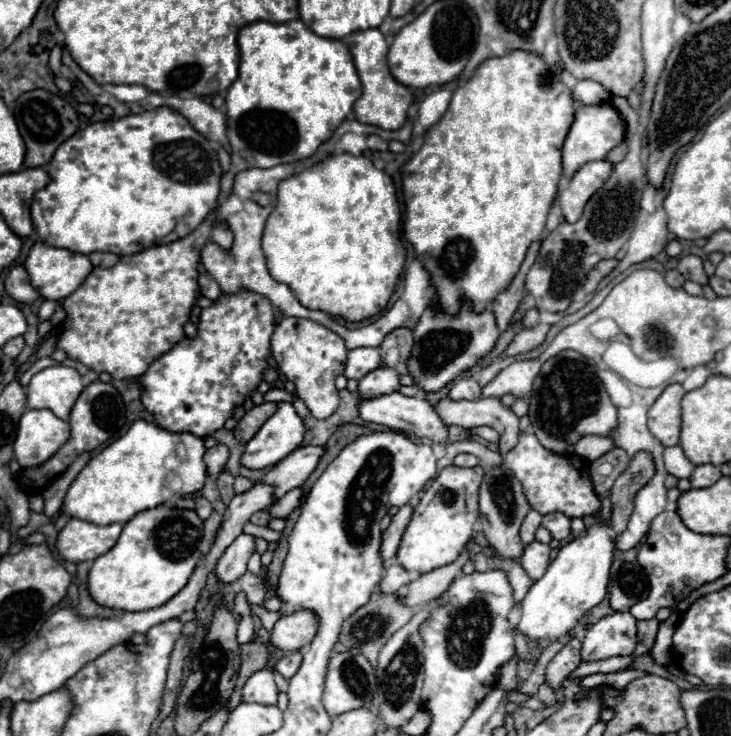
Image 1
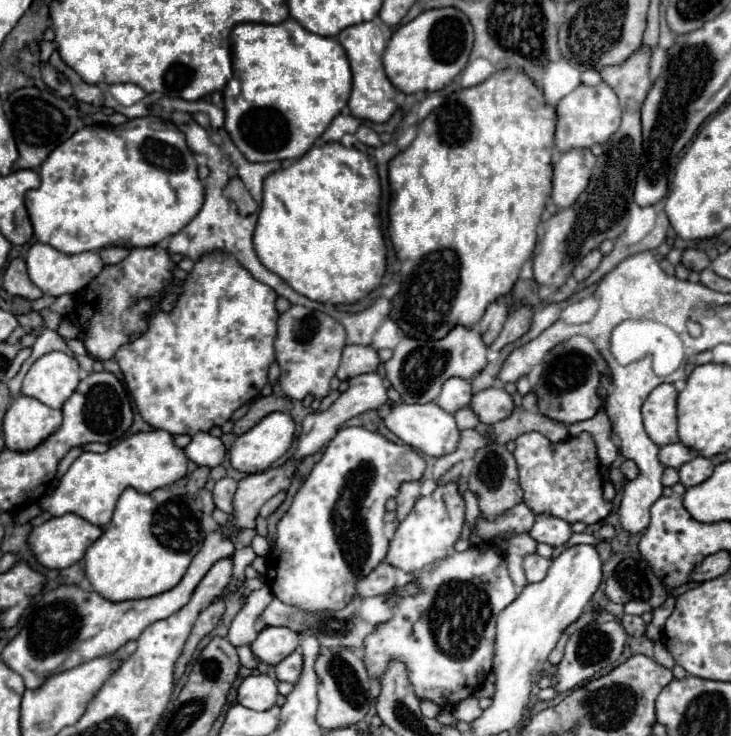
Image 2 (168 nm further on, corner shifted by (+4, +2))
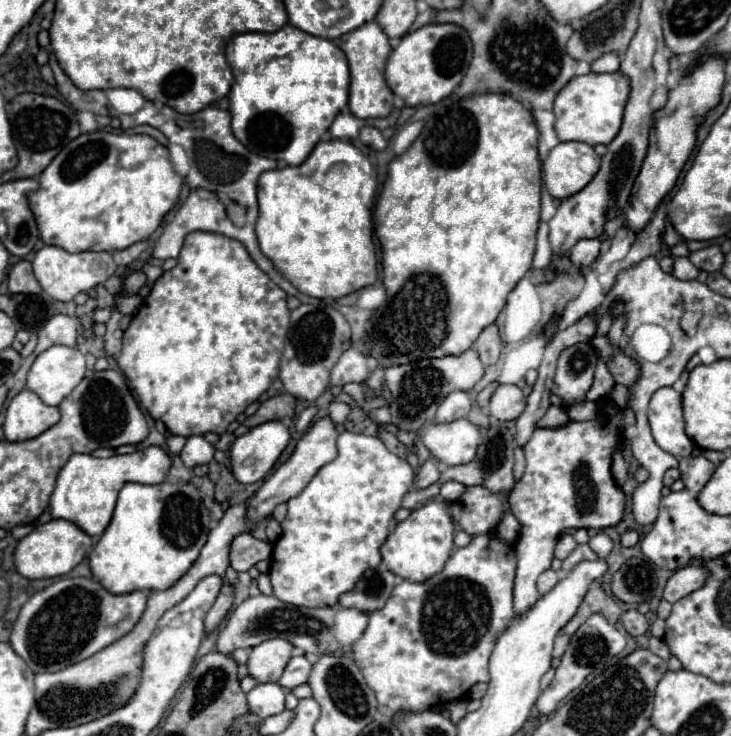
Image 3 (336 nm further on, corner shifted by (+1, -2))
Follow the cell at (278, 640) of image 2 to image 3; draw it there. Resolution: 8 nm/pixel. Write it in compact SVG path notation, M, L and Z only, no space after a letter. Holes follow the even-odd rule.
M269 638L255 646L249 654L249 674L257 682L277 682L293 652L293 644L285 638Z

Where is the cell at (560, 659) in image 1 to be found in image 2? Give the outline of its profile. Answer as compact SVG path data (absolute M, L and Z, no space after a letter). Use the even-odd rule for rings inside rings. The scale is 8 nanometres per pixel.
M564 630L564 634L562 634L562 638L560 638L560 642L556 644L556 648L550 652L550 658L548 658L548 662L550 664L558 664L560 660L562 660L562 656L564 656L564 644L566 644L566 640L568 640L568 630Z

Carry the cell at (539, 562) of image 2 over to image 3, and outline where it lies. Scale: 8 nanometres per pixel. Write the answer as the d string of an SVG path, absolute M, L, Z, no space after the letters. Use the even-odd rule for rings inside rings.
M545 570L545 572L537 578L537 590L539 590L539 594L545 594L547 590L551 590L557 580L559 580L559 574L557 574L555 570Z

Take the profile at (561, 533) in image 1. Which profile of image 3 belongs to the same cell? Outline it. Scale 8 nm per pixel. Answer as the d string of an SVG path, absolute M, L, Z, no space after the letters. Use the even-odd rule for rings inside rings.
M563 534L563 536L559 536L559 540L557 540L555 556L557 556L559 560L563 560L563 558L567 558L567 556L573 552L573 548L575 548L575 546L577 546L575 538L573 538L571 534Z

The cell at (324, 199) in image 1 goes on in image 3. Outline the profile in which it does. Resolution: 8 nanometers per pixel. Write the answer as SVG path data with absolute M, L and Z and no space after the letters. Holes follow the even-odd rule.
M347 140L319 142L301 166L263 172L257 184L259 218L257 238L261 252L303 294L313 298L343 298L377 280L377 258L373 244L373 204L377 172L367 156Z

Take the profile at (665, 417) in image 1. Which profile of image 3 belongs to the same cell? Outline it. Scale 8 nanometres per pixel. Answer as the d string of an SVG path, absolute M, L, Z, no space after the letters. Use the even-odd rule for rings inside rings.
M659 388L649 402L649 424L659 448L681 458L693 452L693 442L685 434L681 394L673 388Z

